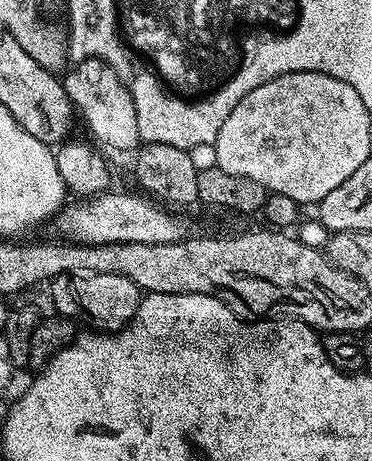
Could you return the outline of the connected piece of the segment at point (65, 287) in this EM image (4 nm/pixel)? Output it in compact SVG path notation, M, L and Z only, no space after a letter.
M59 274L48 281L48 288L58 317L81 322L86 316L99 332L120 332L126 328L135 318L135 310L139 310L143 295L140 286L131 282L131 278L123 278L123 274Z

